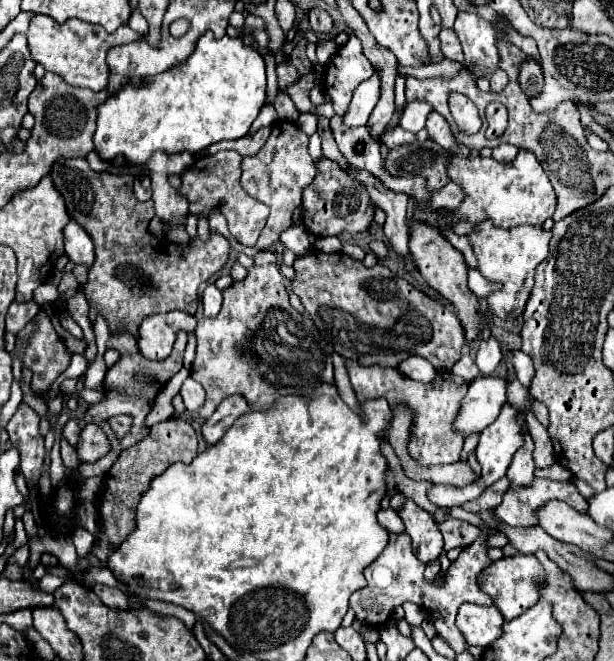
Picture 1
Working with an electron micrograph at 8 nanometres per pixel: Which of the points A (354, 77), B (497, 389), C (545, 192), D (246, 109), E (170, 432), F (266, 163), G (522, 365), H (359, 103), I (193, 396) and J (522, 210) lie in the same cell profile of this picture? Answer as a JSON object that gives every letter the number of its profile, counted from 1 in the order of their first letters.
{"A":1,"B":2,"C":3,"D":4,"E":5,"F":6,"G":7,"H":8,"I":9,"J":3}

